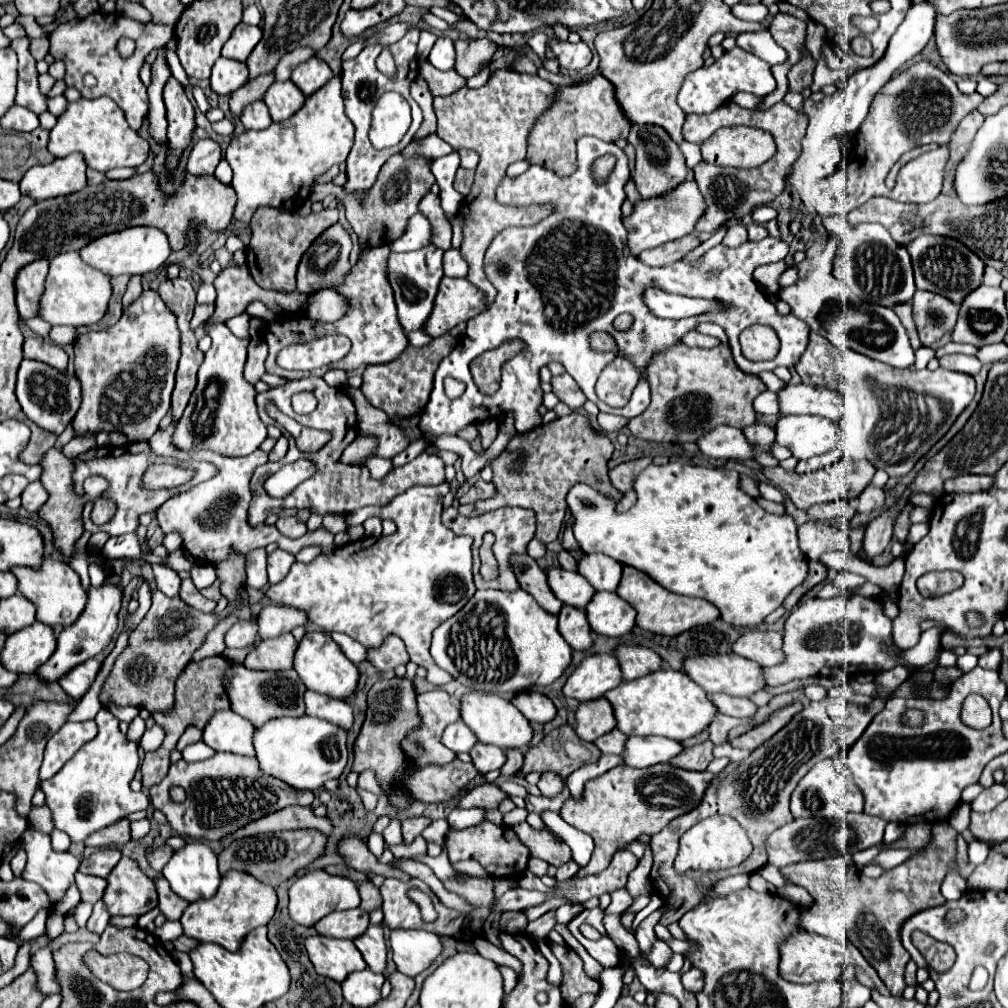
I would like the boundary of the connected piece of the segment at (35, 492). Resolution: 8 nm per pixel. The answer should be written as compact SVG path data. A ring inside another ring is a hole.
M30 482L26 486L26 490L22 492L22 506L28 512L38 512L46 500L48 500L48 492L44 490L44 486L40 482Z

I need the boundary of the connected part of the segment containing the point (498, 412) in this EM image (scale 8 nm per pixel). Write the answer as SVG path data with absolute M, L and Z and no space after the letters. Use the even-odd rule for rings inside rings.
M582 136L578 140L578 168L568 178L552 174L552 170L542 166L530 166L530 170L518 178L504 178L496 190L496 198L506 206L530 206L530 204L550 204L552 212L536 226L508 226L504 228L490 244L484 270L488 280L496 286L496 302L468 320L466 338L458 350L452 350L438 366L434 376L434 390L430 402L424 408L418 428L424 434L426 442L432 442L438 436L458 434L470 424L480 424L500 416L514 416L514 426L518 432L528 432L534 426L542 424L538 406L542 406L542 388L538 372L550 362L560 362L566 372L578 382L582 392L590 402L594 402L600 412L620 414L634 418L644 412L650 404L650 386L646 382L646 366L652 360L652 354L668 350L682 340L682 336L694 330L700 322L714 322L722 326L728 334L730 348L740 370L750 374L760 374L762 370L774 370L776 366L796 366L800 354L808 348L808 326L796 320L792 314L782 316L758 290L758 284L752 278L756 266L772 264L782 260L788 254L788 244L778 238L764 238L760 242L746 242L738 248L728 248L718 244L700 256L694 264L674 262L662 268L650 268L638 258L630 256L626 246L626 228L620 220L620 206L626 200L624 186L630 180L628 158L622 148L612 142L598 140L594 136ZM612 154L616 156L616 166L604 182L598 182L592 174L592 164L596 158ZM648 286L658 286L664 292L696 296L696 298L714 298L728 306L724 312L704 314L684 320L666 320L654 316L642 294ZM622 312L632 314L634 322L628 330L616 330L614 318ZM752 324L772 326L780 338L780 352L770 362L752 362L742 356L738 336L744 328ZM594 330L604 330L612 334L618 342L618 352L592 352L586 344L586 336ZM506 338L522 338L528 348L524 354L508 360L502 366L502 380L494 396L484 396L478 392L472 382L468 364L482 354L484 350L500 346ZM616 357L628 358L632 364L640 364L642 378L636 384L630 402L624 408L612 408L598 400L594 392L596 378L602 368ZM444 378L456 378L466 384L462 396L450 400L444 394Z

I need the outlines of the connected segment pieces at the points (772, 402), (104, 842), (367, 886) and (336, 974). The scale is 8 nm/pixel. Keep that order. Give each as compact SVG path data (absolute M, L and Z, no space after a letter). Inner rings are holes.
M766 390L766 392L762 392L756 400L754 400L754 410L758 412L758 414L778 414L778 402L776 402L776 394L774 392L770 392L770 390Z
M122 818L120 822L114 822L112 826L100 828L94 834L90 834L86 838L86 846L120 846L126 844L130 840L130 822L126 818Z
M366 878L362 884L358 884L358 892L360 892L360 908L366 910L366 912L374 912L382 906L382 896L380 896L380 890L372 884L370 878Z
M316 934L306 938L306 950L316 972L334 982L342 982L348 974L366 968L366 962L352 940L332 940Z

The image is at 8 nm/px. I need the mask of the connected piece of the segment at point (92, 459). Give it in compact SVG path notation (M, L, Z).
M138 442L138 444L126 444L126 446L100 446L100 448L92 448L86 454L76 456L74 460L74 472L72 472L72 486L76 496L84 496L84 480L90 476L102 476L108 482L108 490L102 492L102 498L114 500L116 502L116 514L110 522L106 522L104 526L94 526L90 522L90 510L92 510L92 502L84 504L82 510L82 522L84 522L84 530L88 532L108 532L110 536L120 536L120 534L128 534L134 532L138 526L138 516L144 512L154 512L158 506L162 506L168 500L168 494L142 494L142 476L146 472L146 466L150 464L158 464L158 462L172 462L168 458L160 458L156 454L152 454L152 450L148 448L148 442Z

